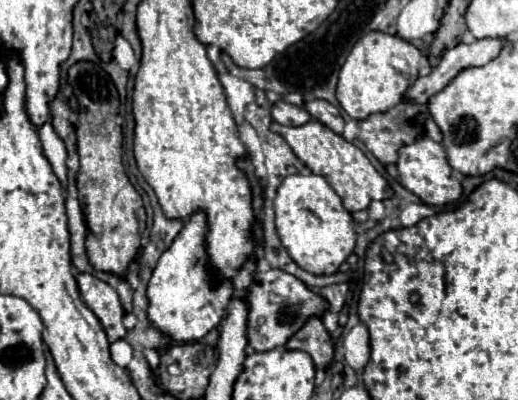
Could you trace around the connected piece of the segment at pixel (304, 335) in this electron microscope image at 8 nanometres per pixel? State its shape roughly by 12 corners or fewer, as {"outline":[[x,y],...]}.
{"outline":[[310,317],[286,349],[310,353],[316,369],[332,361],[332,343],[322,319]]}

